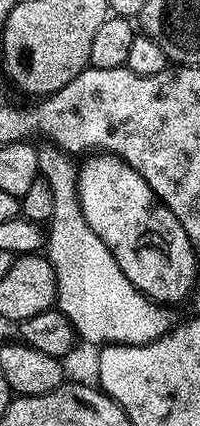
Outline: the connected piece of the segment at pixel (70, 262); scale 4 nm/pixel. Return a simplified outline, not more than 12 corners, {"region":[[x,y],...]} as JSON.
{"region":[[38,148],[53,193],[57,310],[94,345],[175,326],[89,229],[72,156]]}

